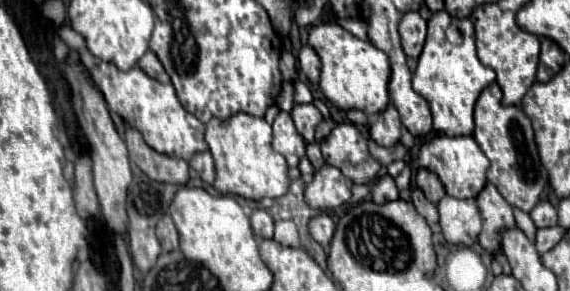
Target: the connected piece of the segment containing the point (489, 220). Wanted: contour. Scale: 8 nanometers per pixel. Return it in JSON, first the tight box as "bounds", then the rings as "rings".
{"bounds":[475,182,515,254],"rings":[[[491,182],[485,184],[485,188],[477,194],[475,200],[483,218],[483,232],[479,236],[479,244],[487,252],[495,254],[501,244],[501,232],[505,228],[515,226],[513,208],[509,202],[505,202],[505,198],[499,194],[499,190]]]}

